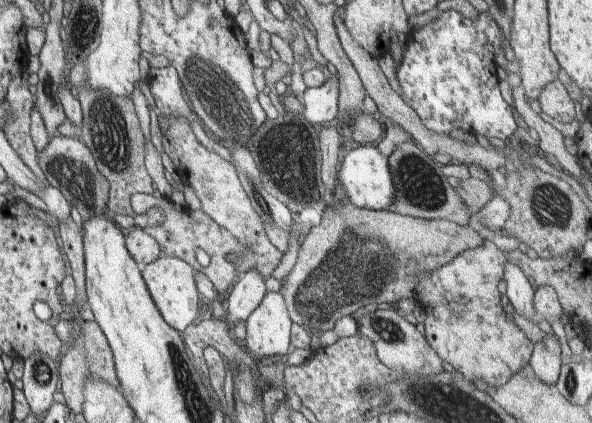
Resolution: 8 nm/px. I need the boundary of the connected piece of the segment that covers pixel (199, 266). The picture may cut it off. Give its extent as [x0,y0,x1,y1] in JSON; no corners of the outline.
[130,194,248,321]

